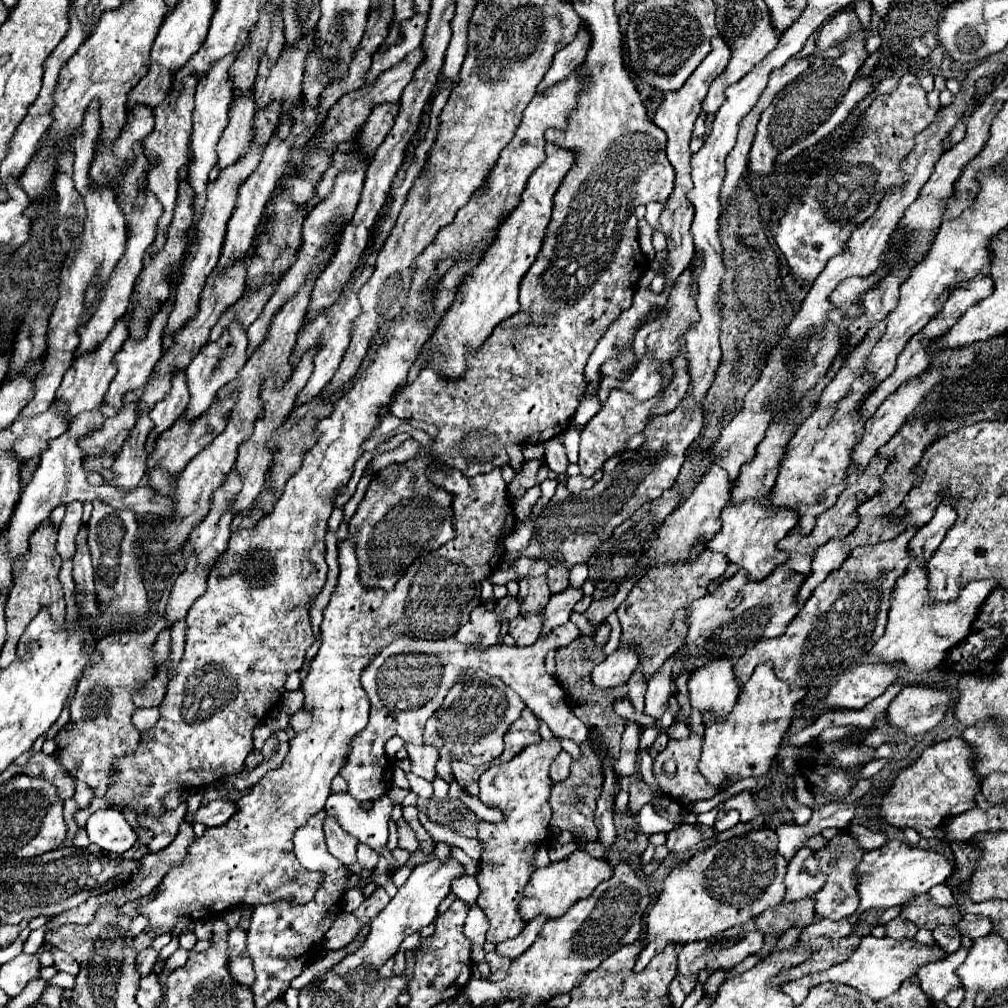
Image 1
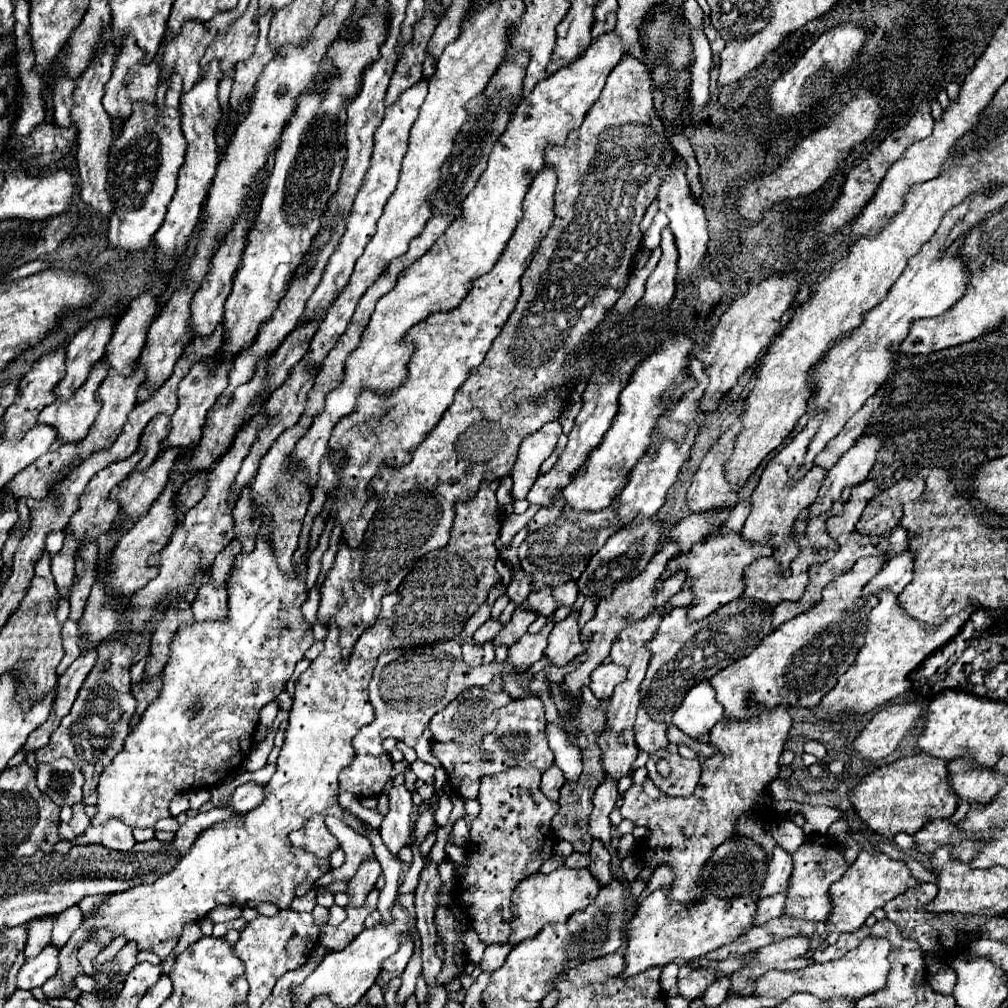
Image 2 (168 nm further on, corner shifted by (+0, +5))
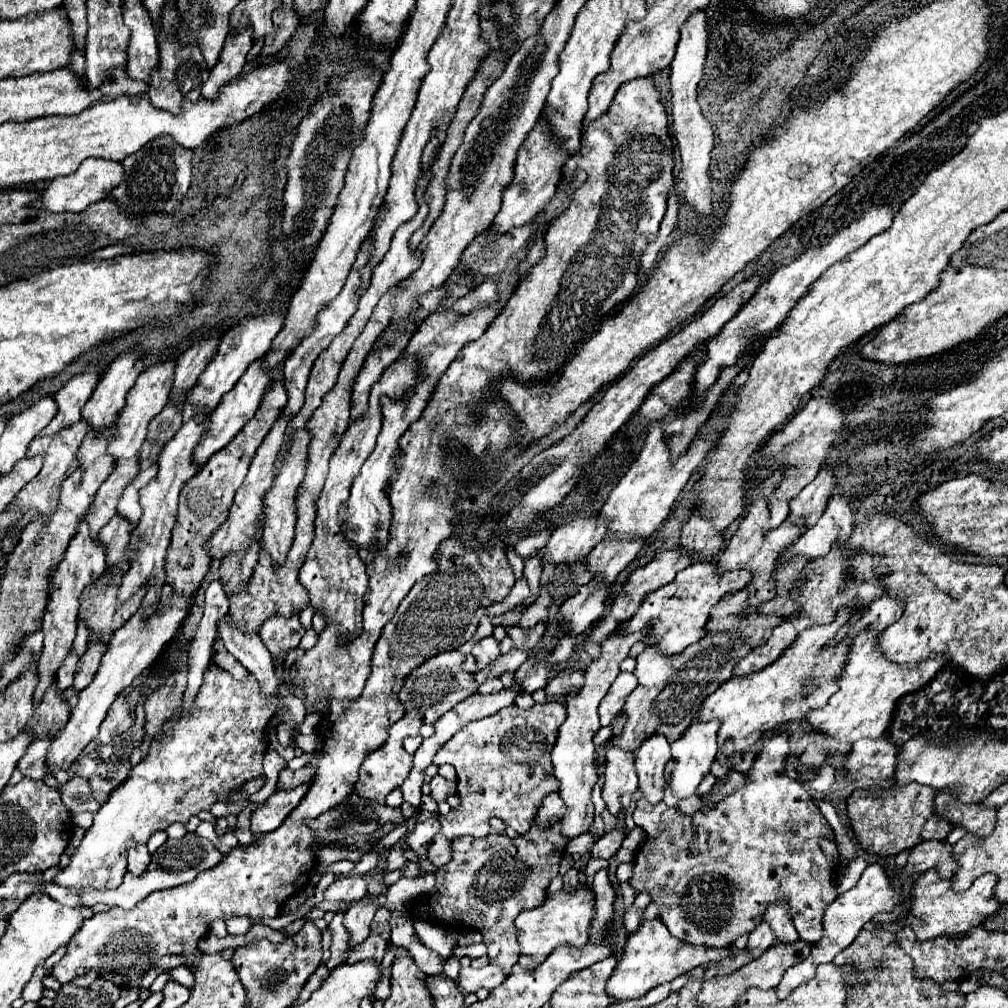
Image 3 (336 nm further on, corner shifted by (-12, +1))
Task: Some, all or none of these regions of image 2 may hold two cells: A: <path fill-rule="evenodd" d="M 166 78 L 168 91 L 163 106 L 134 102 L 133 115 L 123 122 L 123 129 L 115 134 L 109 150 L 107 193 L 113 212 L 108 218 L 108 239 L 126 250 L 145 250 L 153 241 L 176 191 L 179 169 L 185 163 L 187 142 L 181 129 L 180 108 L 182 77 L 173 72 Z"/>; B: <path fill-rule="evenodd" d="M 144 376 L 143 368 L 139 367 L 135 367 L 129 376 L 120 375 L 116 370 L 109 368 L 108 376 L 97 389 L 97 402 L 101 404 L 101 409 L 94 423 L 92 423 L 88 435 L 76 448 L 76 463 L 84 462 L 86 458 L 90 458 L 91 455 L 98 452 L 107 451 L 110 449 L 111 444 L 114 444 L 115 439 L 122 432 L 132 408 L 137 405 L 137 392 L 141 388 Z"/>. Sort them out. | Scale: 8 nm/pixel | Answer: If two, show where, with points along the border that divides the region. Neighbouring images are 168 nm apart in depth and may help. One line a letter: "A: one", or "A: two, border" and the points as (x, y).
A: one
B: one

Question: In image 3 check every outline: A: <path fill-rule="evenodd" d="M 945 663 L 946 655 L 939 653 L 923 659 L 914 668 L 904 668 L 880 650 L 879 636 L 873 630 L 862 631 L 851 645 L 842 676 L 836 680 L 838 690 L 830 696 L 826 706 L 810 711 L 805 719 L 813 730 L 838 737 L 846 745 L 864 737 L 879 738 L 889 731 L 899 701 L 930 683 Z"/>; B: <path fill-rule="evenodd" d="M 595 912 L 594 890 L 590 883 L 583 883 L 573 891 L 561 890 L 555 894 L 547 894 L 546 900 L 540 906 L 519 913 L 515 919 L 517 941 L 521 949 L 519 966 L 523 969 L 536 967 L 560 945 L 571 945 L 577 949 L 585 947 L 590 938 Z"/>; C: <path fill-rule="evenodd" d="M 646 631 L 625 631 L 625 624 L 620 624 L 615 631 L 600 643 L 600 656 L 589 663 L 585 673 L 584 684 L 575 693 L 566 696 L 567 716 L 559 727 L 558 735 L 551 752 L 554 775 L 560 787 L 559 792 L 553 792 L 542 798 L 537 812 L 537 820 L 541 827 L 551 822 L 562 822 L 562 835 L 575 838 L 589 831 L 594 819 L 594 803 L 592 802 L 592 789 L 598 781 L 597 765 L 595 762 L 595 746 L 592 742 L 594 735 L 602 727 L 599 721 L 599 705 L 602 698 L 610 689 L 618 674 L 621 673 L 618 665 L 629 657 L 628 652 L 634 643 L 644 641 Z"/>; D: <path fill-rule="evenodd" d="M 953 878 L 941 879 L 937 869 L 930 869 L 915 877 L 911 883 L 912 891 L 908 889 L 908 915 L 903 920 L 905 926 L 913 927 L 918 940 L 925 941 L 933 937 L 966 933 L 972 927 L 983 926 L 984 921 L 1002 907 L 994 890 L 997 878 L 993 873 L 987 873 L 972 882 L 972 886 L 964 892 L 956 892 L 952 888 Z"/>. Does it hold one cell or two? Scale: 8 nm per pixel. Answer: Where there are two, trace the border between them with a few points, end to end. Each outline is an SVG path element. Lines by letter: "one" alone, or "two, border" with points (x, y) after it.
A: one
B: one
C: two, border (559, 792), (558, 794), (566, 808), (561, 819)
D: one

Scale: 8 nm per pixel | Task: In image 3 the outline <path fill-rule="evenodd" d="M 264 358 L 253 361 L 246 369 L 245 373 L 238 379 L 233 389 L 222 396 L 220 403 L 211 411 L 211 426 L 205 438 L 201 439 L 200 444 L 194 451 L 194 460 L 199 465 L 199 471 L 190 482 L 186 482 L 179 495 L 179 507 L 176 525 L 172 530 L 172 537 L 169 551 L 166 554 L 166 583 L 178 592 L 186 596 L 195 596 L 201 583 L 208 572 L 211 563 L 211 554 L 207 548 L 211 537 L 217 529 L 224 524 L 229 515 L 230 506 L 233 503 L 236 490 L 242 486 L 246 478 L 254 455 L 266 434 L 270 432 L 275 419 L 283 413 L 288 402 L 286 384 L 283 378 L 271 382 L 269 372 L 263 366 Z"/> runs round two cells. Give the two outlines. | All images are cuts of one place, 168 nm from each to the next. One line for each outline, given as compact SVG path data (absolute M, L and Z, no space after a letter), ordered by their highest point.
M264 358L253 361L242 377L238 379L234 388L224 394L214 411L211 411L210 430L208 430L205 438L201 439L200 444L193 454L194 460L196 460L196 464L199 465L199 468L203 467L214 453L221 451L223 447L226 447L238 432L245 427L252 416L255 415L258 406L261 403L262 396L264 396L264 393L266 393L266 390L268 390L271 384L271 377L269 372L265 371L263 361Z
M283 378L271 382L268 390L254 416L246 423L245 427L226 445L208 459L190 482L186 482L179 495L179 507L176 525L172 530L169 551L166 554L166 583L186 596L195 596L201 583L208 572L211 563L211 554L207 548L211 537L217 529L224 524L229 515L236 490L242 486L246 478L254 455L266 434L270 432L275 419L286 408L288 396Z

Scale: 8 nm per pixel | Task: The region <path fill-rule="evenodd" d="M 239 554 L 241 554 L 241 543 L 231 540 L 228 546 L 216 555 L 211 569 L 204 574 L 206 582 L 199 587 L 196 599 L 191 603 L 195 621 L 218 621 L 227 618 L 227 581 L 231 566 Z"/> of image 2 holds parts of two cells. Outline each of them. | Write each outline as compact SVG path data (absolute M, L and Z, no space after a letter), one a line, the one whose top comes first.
M231 540L228 546L216 555L214 564L212 564L209 572L211 581L215 582L219 588L227 588L231 566L233 566L239 554L241 554L241 543Z
M205 572L206 582L199 587L196 599L191 603L193 619L198 622L218 621L227 618L227 588L219 588L210 579L210 572Z

